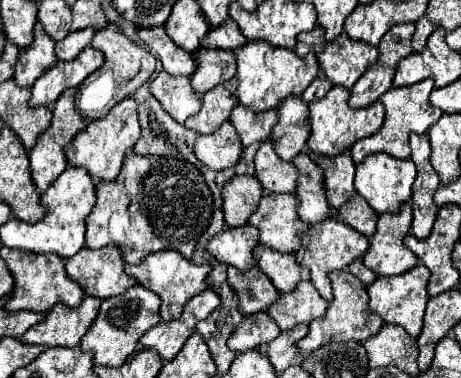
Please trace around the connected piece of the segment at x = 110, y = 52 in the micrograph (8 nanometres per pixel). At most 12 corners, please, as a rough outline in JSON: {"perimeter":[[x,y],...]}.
{"perimeter":[[108,24],[92,38],[104,66],[80,84],[76,108],[104,118],[154,72],[156,60]]}

